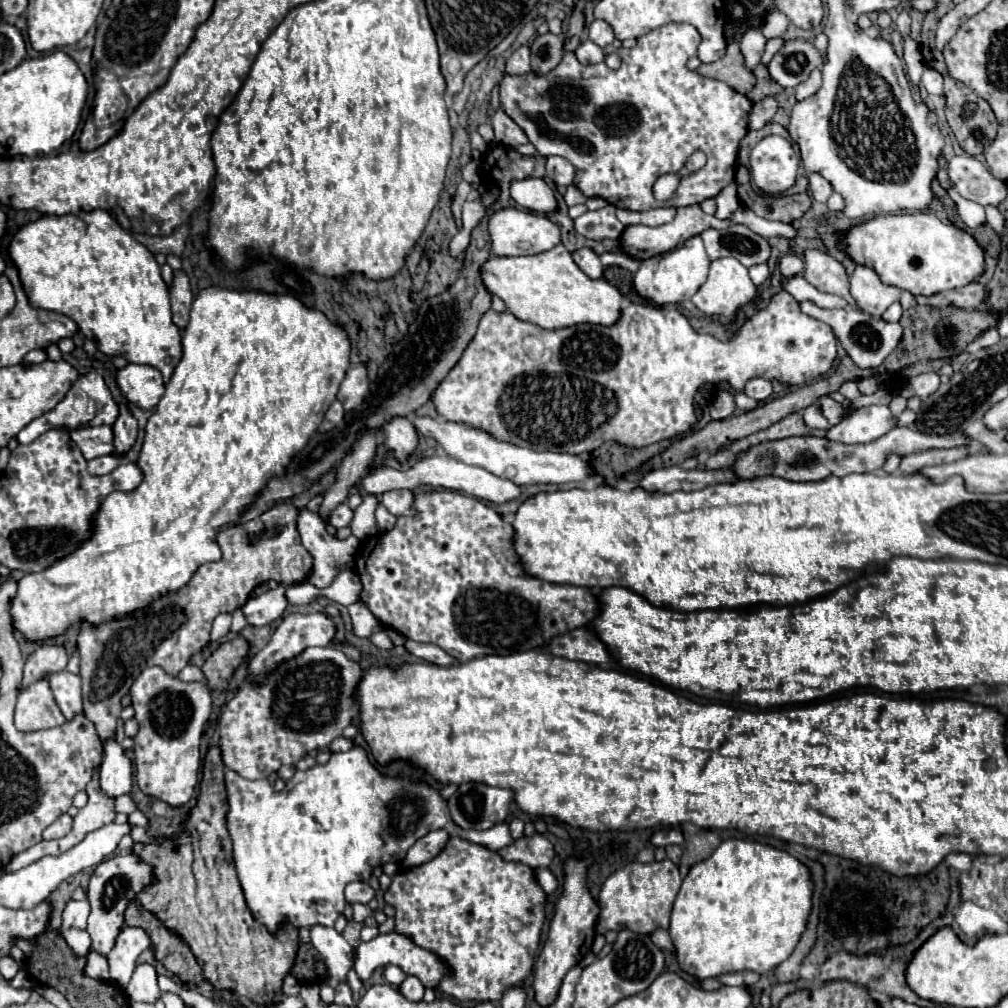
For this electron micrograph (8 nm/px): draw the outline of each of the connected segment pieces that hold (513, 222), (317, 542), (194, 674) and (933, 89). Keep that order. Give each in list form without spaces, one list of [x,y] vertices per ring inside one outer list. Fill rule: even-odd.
[[[504,207],[504,209],[494,211],[494,215],[488,221],[488,233],[492,239],[492,253],[504,255],[504,257],[536,255],[560,243],[560,229],[548,217],[530,213],[530,211],[522,211],[522,209],[514,209],[514,207]]]
[[[300,509],[296,521],[302,545],[314,557],[314,567],[308,581],[316,587],[326,587],[338,575],[338,571],[354,559],[354,551],[360,541],[354,535],[350,535],[342,543],[340,539],[328,535],[322,517],[308,509]]]
[[[186,665],[186,667],[178,673],[178,677],[180,677],[182,681],[204,681],[202,671],[200,671],[198,667],[194,667],[194,665]]]
[[[926,67],[924,73],[922,73],[922,87],[924,87],[928,93],[942,95],[942,75],[940,75],[936,69]]]

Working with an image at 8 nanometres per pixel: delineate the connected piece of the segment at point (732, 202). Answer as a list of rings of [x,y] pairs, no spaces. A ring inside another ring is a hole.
[[[732,181],[730,185],[726,185],[718,197],[718,211],[716,211],[716,217],[718,219],[728,219],[732,217],[732,213],[740,207],[740,201],[738,201],[738,191],[736,191],[736,181]]]

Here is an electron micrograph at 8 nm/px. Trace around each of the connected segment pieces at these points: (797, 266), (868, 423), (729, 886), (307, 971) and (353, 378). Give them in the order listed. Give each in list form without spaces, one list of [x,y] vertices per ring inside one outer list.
[[[784,255],[780,259],[780,271],[782,271],[784,279],[800,275],[802,269],[804,269],[804,261],[800,257],[796,257],[796,255]]]
[[[870,405],[848,413],[838,425],[826,429],[826,437],[840,443],[870,443],[896,425],[888,405]]]
[[[726,839],[704,861],[696,863],[676,895],[670,935],[676,945],[680,969],[692,977],[706,979],[728,971],[764,973],[790,957],[806,931],[808,915],[812,911],[814,883],[810,871],[790,853],[748,839]]]
[[[300,943],[300,949],[298,949],[298,955],[296,955],[296,961],[294,961],[294,967],[290,969],[290,975],[294,975],[300,985],[320,985],[326,981],[328,977],[328,969],[326,969],[326,963],[322,961],[320,953],[314,951],[312,943]]]
[[[358,363],[358,365],[352,365],[340,385],[340,391],[338,391],[338,399],[342,401],[344,409],[350,411],[354,409],[356,405],[360,405],[364,401],[368,393],[368,369],[366,369],[366,363]]]

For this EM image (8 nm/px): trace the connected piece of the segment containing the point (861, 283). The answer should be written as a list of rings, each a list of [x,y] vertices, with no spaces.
[[[856,265],[850,277],[850,293],[858,307],[872,317],[882,317],[882,313],[900,299],[900,289],[882,283],[878,273],[866,265]]]

